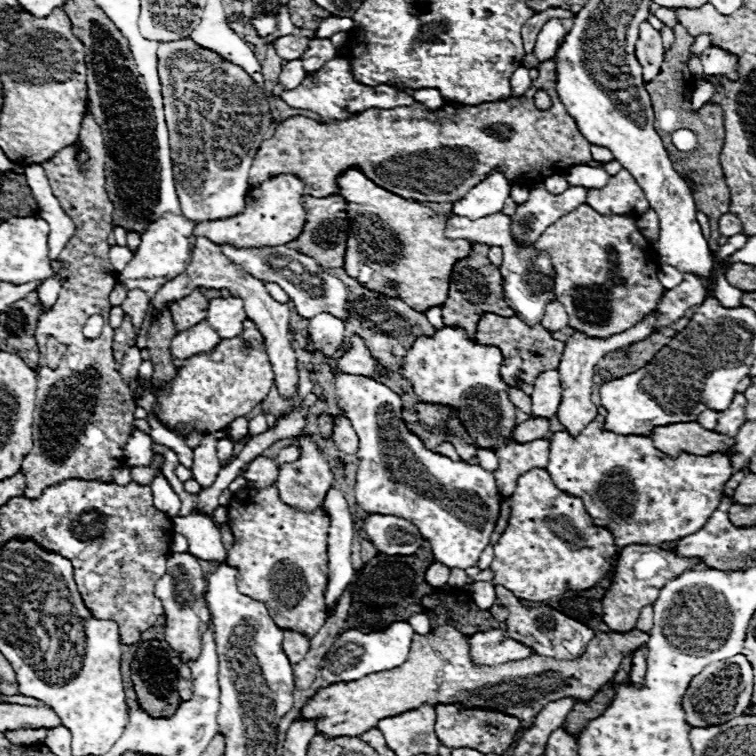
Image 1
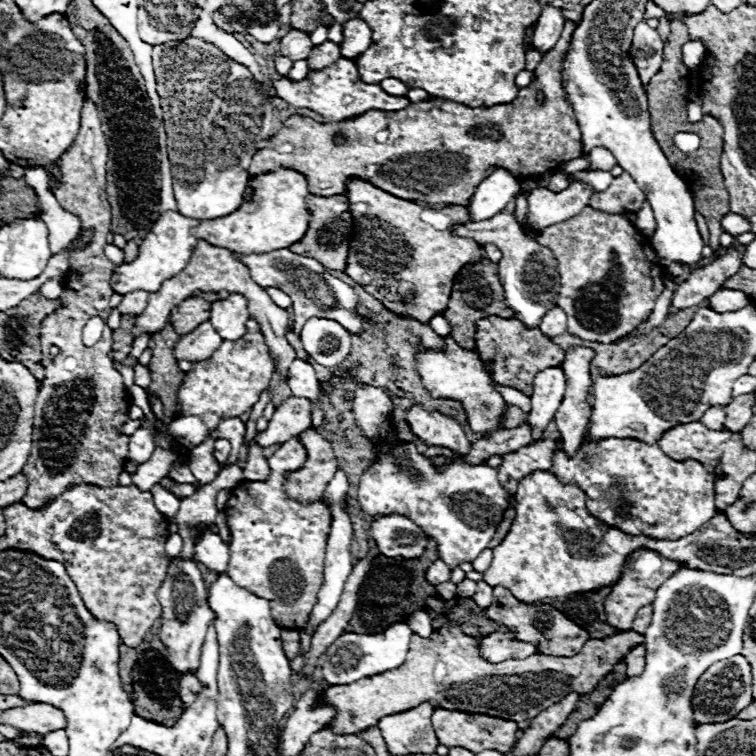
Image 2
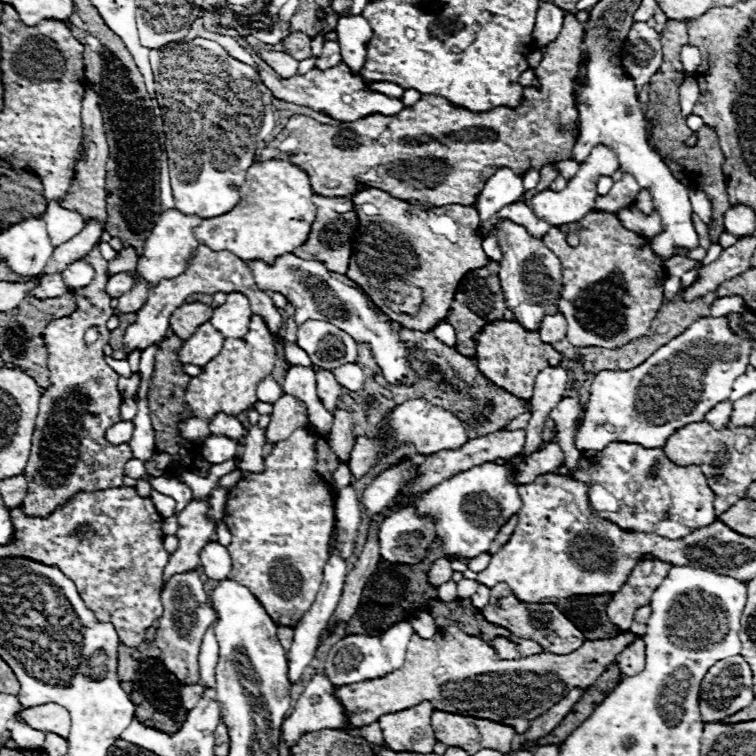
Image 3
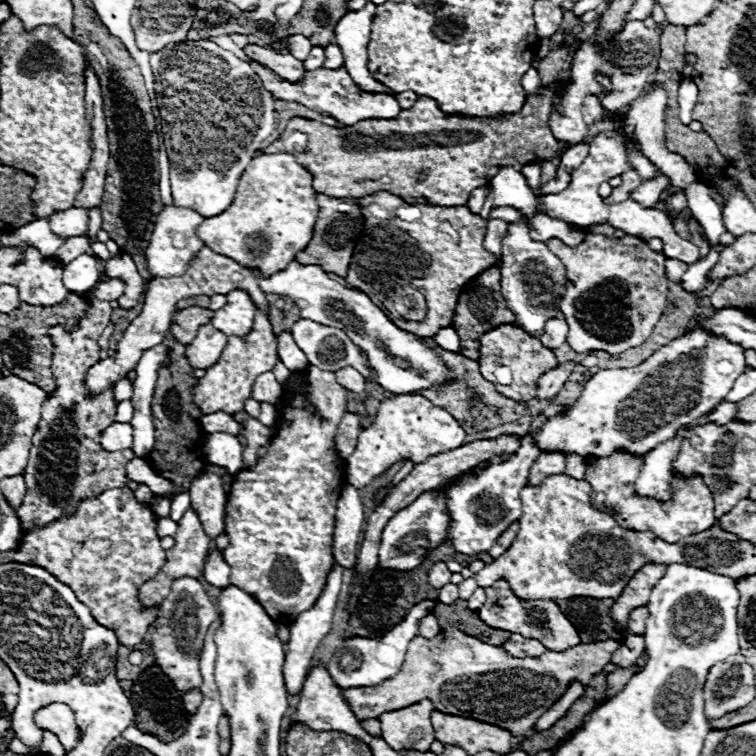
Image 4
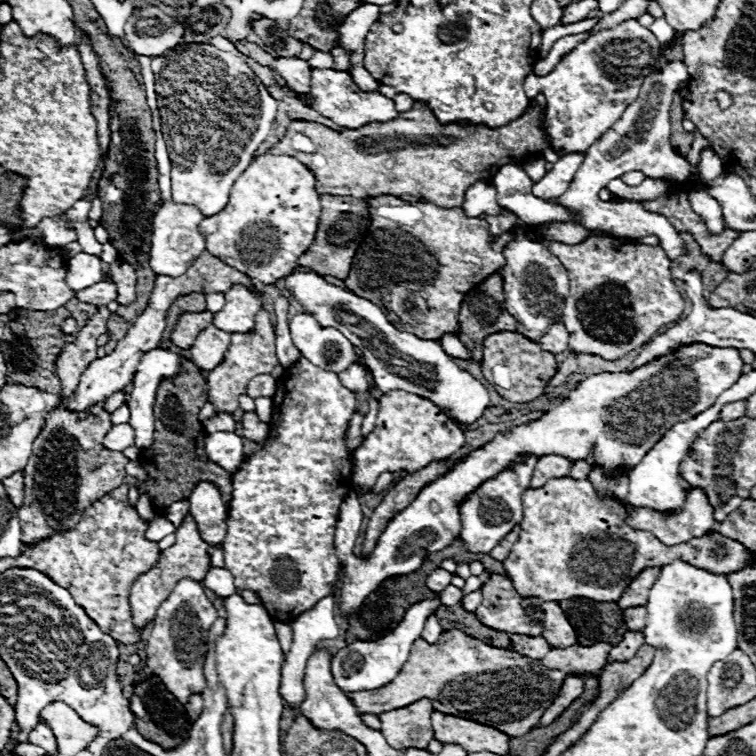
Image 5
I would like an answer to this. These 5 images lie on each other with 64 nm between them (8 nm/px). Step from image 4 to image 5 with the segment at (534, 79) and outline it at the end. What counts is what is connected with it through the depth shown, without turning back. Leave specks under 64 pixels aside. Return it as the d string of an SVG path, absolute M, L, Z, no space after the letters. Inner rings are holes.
M626 20L614 28L596 32L586 42L578 44L548 76L538 78L530 72L524 89L530 99L538 93L546 96L546 130L554 140L554 152L558 156L566 152L586 152L602 132L610 130L626 106L638 98L644 78L656 70L658 54L656 36L638 20Z

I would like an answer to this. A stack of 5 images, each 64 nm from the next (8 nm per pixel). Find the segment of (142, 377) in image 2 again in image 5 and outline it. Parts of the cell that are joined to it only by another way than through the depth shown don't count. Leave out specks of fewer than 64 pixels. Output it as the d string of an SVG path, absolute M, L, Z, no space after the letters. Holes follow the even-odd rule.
M124 390L118 391L105 401L105 410L113 413L114 410L118 409L126 398L126 392Z

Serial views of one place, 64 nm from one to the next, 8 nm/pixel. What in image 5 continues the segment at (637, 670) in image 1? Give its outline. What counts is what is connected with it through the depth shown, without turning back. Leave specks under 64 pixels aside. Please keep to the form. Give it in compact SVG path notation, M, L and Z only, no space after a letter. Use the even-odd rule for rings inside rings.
M628 630L624 634L621 642L612 648L609 656L613 661L624 662L624 660L631 659L644 642L644 634L642 631L634 632Z

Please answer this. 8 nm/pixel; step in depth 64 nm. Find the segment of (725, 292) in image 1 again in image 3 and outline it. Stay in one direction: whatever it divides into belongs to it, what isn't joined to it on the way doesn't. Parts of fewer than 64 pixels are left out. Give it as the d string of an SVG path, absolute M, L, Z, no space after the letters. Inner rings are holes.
M722 296L722 298L716 298L712 302L712 316L724 316L724 314L730 314L730 312L744 312L746 310L746 304L744 304L744 298L742 296Z

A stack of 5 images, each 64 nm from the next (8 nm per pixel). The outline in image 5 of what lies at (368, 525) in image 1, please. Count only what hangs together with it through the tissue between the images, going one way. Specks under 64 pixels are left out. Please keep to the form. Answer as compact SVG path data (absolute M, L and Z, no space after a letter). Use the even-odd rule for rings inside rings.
M696 342L678 348L674 354L654 358L632 372L602 372L586 378L560 406L550 408L528 426L498 434L480 450L474 450L458 468L438 478L438 482L428 484L410 506L398 512L384 528L372 556L366 560L366 572L364 558L356 558L358 572L344 572L340 588L342 612L358 610L364 598L374 592L382 580L418 570L426 552L438 552L456 540L460 530L458 504L462 498L478 488L482 480L496 476L502 468L510 468L522 452L588 460L592 466L602 464L608 470L618 468L618 464L634 468L676 422L690 420L710 408L714 400L742 376L742 366L744 362L738 348L718 348Z

